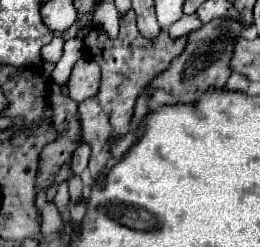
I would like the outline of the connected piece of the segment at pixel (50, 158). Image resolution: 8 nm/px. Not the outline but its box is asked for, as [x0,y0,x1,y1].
[36,89,80,189]

